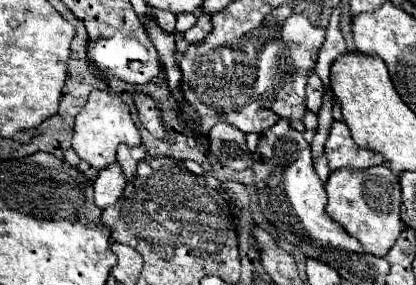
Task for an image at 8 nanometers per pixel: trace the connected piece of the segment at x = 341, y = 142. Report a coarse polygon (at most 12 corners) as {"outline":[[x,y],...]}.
{"outline":[[333,121],[325,143],[329,169],[369,169],[381,153],[355,145],[349,127]]}

